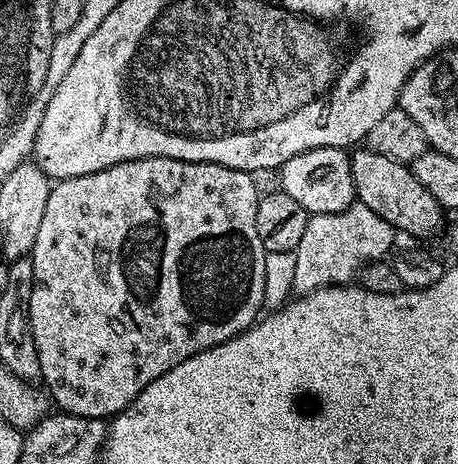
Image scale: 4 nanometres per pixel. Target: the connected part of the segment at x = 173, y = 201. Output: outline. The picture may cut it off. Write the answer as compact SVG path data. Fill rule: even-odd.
M152 157L151 159L133 159L132 161L117 163L108 169L100 169L96 173L88 173L84 177L60 179L51 186L48 193L48 205L44 208L43 219L40 220L40 230L36 232L36 245L30 250L28 256L32 261L32 273L34 274L32 297L30 298L30 328L32 329L32 337L36 341L36 353L40 357L41 382L43 384L46 383L47 388L45 387L45 390L48 392L49 398L53 402L55 399L62 406L59 408L65 414L79 415L89 419L109 420L111 417L121 413L128 405L132 405L132 401L136 401L136 397L144 388L152 385L152 381L156 381L156 377L168 373L168 369L180 365L180 361L188 361L188 357L192 357L197 351L212 349L216 345L220 345L224 341L242 334L243 331L247 331L249 327L254 326L260 312L263 310L264 261L266 260L267 252L264 249L264 245L260 245L260 233L256 233L256 205L260 198L260 190L258 191L257 185L254 184L254 179L255 176L249 171L232 169L231 167L216 165L215 163L193 163L192 161L180 161L179 159Z

